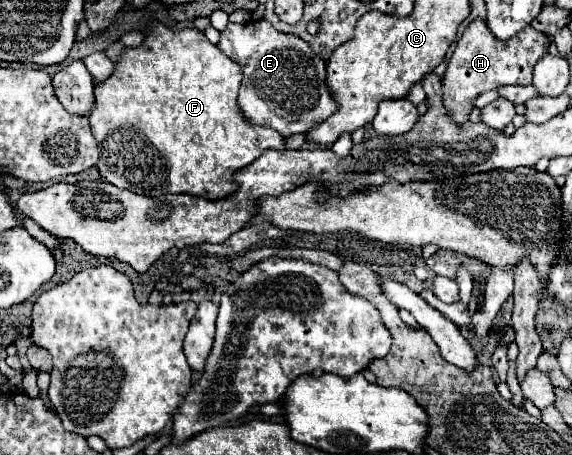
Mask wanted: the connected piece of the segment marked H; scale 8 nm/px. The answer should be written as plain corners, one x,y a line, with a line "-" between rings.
472,20
456,44
456,50
448,60
448,68
442,76
442,104
446,114
462,126
470,120
470,112
478,94
508,84
532,84
532,68
548,52
548,46
548,36
530,26
510,40
498,40
494,34
490,34
486,20

